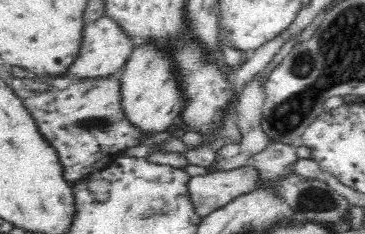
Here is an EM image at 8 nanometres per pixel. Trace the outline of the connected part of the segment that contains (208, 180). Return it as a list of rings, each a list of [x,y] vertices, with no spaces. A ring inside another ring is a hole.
[[[249,164],[193,176],[189,186],[193,204],[197,206],[196,212],[201,217],[264,187],[261,170]]]

